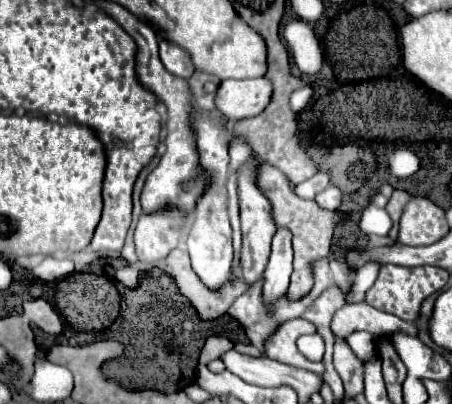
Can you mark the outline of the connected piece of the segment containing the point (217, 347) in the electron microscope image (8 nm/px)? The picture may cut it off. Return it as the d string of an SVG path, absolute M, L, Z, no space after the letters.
M209 337L199 356L200 365L208 365L209 362L218 359L225 351L234 347L234 344L225 337Z

